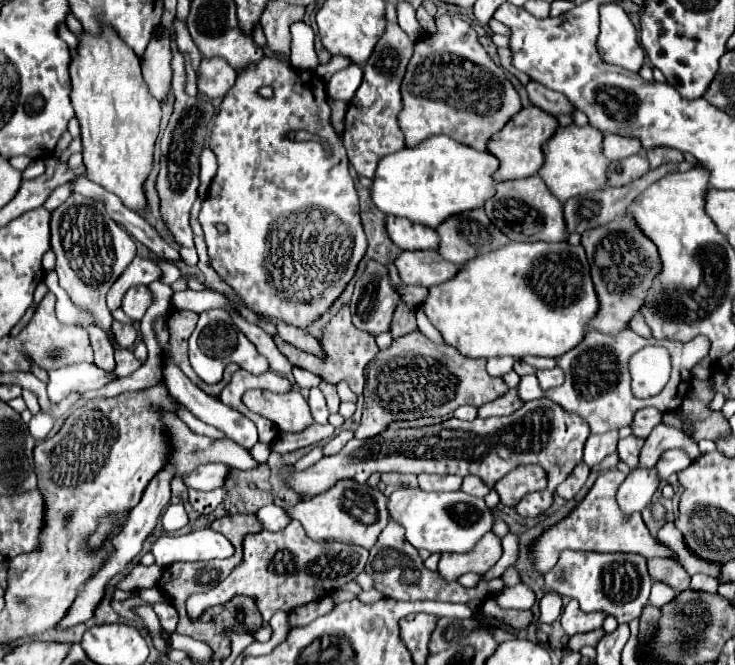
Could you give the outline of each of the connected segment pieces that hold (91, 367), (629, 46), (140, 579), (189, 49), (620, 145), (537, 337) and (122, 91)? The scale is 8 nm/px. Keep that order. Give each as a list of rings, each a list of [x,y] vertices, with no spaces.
[[[73,364],[49,372],[47,394],[51,404],[59,404],[71,392],[99,390],[113,380],[115,380],[113,372],[101,370],[95,364]]]
[[[617,2],[601,4],[601,34],[597,48],[605,62],[631,72],[639,72],[645,62],[637,26]]]
[[[137,564],[119,584],[117,588],[121,590],[133,590],[133,588],[153,588],[157,584],[157,580],[161,578],[161,568],[157,568],[157,564],[153,566],[143,566]]]
[[[177,16],[174,18],[174,25],[177,32],[176,43],[178,49],[182,53],[189,54],[192,68],[197,74],[200,62],[202,60],[202,55],[197,46],[195,46],[195,43],[193,42],[193,39],[188,31],[187,25],[180,21]]]
[[[607,134],[605,140],[603,140],[603,154],[609,160],[629,158],[629,156],[639,154],[639,152],[641,152],[641,142],[639,140],[617,136],[617,134]]]
[[[509,242],[497,252],[473,258],[461,266],[459,274],[439,286],[429,288],[429,298],[423,302],[423,310],[431,324],[441,332],[443,340],[455,346],[467,358],[493,358],[493,356],[549,356],[559,358],[581,344],[589,320],[599,310],[597,292],[591,282],[589,262],[583,246],[571,246],[569,242],[535,242],[517,244]]]
[[[101,24],[97,36],[83,30],[69,68],[71,104],[81,126],[87,178],[117,194],[135,212],[141,212],[145,206],[143,182],[153,166],[153,146],[161,120],[159,100],[151,96],[139,62],[139,56],[113,28]]]

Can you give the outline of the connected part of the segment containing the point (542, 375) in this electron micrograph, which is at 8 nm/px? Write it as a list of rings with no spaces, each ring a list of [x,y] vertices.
[[[551,368],[551,370],[539,370],[537,372],[537,378],[539,378],[539,384],[543,390],[549,390],[549,388],[555,388],[555,386],[561,386],[563,380],[565,380],[565,374],[561,372],[561,368]]]

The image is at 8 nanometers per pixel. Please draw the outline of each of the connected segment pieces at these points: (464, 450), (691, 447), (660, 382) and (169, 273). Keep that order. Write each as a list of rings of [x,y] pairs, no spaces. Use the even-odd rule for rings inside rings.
[[[549,400],[525,402],[523,408],[505,418],[475,418],[473,422],[463,422],[457,418],[445,420],[427,428],[407,428],[407,430],[385,430],[375,438],[349,440],[347,446],[333,456],[323,456],[307,470],[293,470],[285,484],[307,496],[317,496],[325,488],[337,484],[339,480],[355,480],[365,484],[373,472],[405,472],[405,474],[457,474],[457,476],[479,476],[485,486],[493,488],[497,480],[523,464],[539,464],[549,478],[547,490],[540,492],[541,497],[524,496],[515,509],[522,517],[536,518],[543,514],[551,502],[557,484],[561,484],[569,472],[583,458],[583,444],[589,436],[589,426],[583,418],[565,412]]]
[[[659,422],[653,432],[649,434],[649,438],[645,440],[645,446],[641,450],[641,456],[639,456],[639,466],[641,468],[653,468],[659,460],[659,456],[665,452],[665,450],[671,450],[671,448],[685,448],[687,454],[695,460],[701,452],[697,448],[697,444],[693,440],[689,440],[679,428],[675,426],[669,426],[665,422]]]
[[[645,346],[629,358],[631,390],[637,398],[655,396],[669,380],[669,352],[663,346]]]
[[[161,258],[161,260],[157,260],[157,266],[162,270],[163,277],[161,281],[163,283],[169,285],[179,278],[179,266],[177,266],[177,262],[169,262],[169,260]]]

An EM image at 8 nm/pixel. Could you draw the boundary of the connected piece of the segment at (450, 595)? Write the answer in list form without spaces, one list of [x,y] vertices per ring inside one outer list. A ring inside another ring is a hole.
[[[389,516],[389,524],[381,532],[377,544],[369,552],[369,564],[365,566],[365,572],[369,572],[375,578],[375,588],[383,592],[389,598],[395,600],[441,600],[441,602],[469,602],[473,598],[477,600],[487,600],[489,596],[497,594],[503,590],[503,580],[493,578],[493,580],[483,580],[473,586],[465,588],[459,582],[447,582],[439,576],[439,572],[431,572],[423,566],[423,560],[417,554],[417,548],[413,548],[405,540],[405,530]]]

